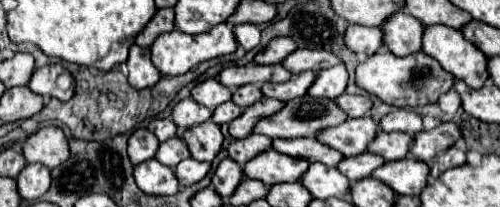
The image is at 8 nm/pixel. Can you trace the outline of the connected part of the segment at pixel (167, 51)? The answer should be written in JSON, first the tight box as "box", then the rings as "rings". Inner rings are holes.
{"box":[150,24,236,76],"rings":[[[220,24],[220,26],[212,28],[212,32],[204,32],[200,36],[188,36],[180,30],[168,32],[168,36],[160,36],[160,40],[156,40],[156,44],[152,44],[150,54],[152,54],[154,66],[160,70],[162,76],[178,76],[178,74],[186,74],[202,60],[224,56],[234,50],[236,50],[236,40],[234,40],[232,28],[228,24]]]}

